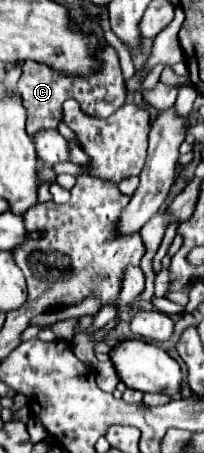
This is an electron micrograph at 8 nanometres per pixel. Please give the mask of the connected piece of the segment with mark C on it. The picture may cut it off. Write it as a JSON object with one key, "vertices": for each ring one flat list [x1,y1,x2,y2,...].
{"vertices":[[102,47,98,51,98,59,102,59,100,69,96,75,90,77,74,77,74,75,60,75,60,71,52,71,50,67,44,67,42,63,26,61,22,65,22,75,18,79,18,93,22,97,22,105,28,111,28,133,34,135,40,129,56,129,58,121,62,119,62,103,66,99,76,99,82,105,82,111,94,117,108,117,126,101,126,85,120,71,118,55,114,47]]}

